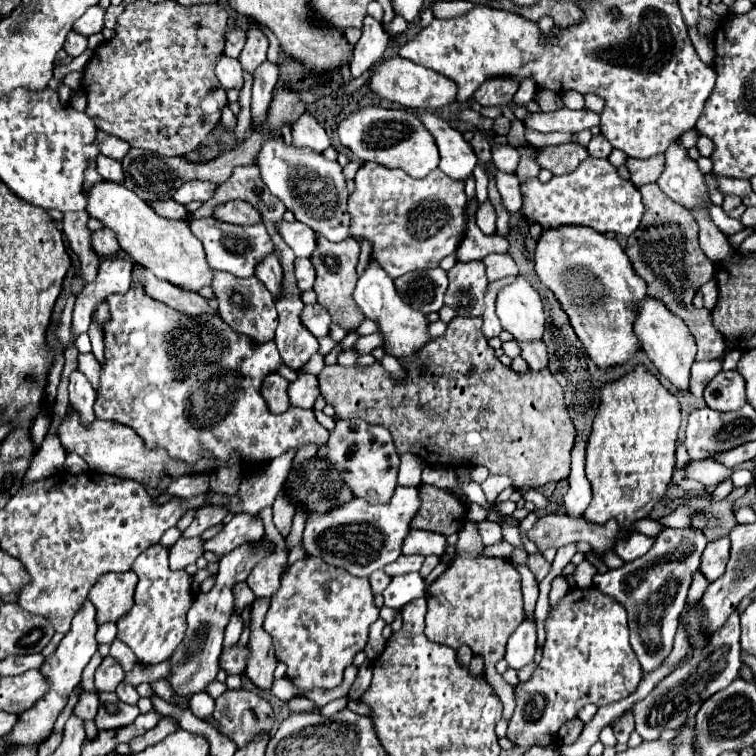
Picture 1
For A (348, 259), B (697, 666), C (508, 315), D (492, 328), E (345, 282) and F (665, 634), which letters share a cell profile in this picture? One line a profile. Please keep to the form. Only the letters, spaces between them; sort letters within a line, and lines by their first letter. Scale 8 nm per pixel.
A E
B
C
D
F

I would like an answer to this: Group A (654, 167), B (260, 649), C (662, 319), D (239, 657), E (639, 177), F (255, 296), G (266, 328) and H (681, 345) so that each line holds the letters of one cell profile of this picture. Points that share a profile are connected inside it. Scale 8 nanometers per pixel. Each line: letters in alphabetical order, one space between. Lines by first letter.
A E
B
C H
D
F G

